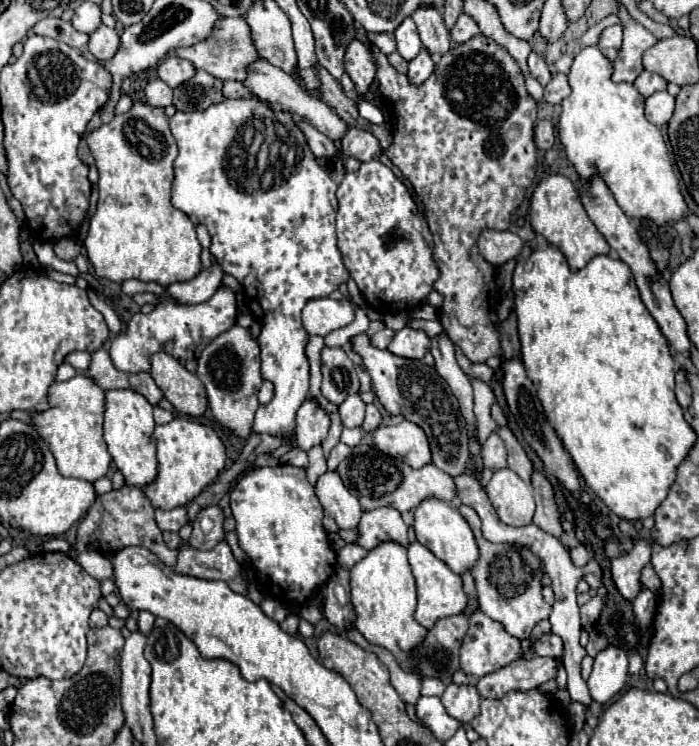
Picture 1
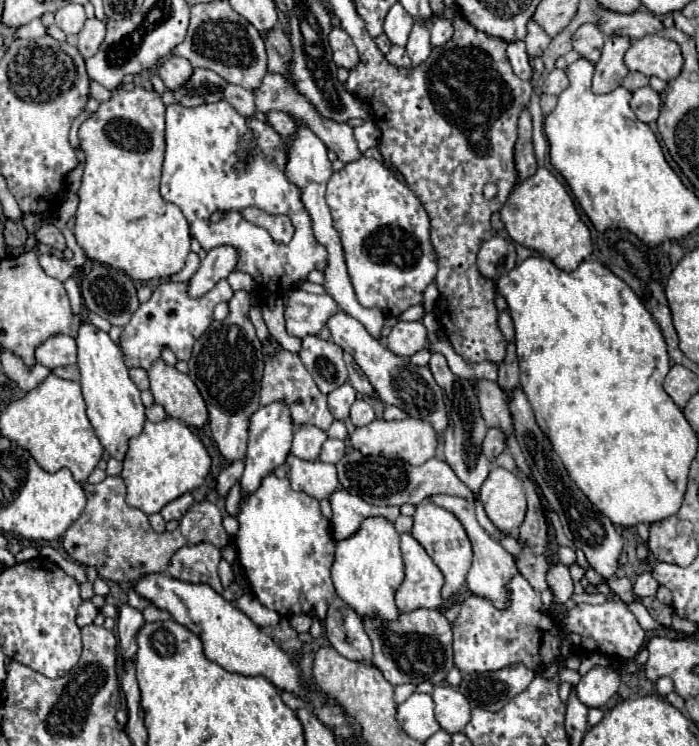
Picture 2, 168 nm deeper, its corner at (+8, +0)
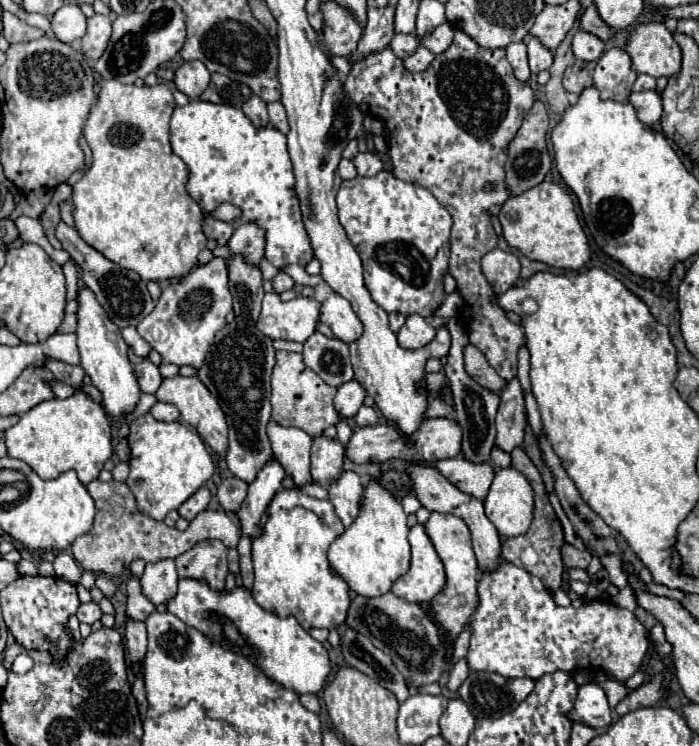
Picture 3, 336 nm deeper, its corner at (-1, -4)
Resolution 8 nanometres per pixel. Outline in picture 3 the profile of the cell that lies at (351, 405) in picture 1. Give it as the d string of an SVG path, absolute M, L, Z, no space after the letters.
M353 379L351 383L345 383L343 387L337 389L337 395L335 395L335 409L337 413L343 417L343 419L351 419L357 415L359 407L363 405L363 399L365 399L365 391L363 387Z

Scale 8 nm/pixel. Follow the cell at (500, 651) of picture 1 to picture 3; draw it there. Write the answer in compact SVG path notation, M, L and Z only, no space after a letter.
M503 561L497 571L481 575L479 605L471 617L471 633L471 647L467 653L469 667L473 671L493 671L509 679L525 675L539 679L541 675L555 671L575 675L583 669L601 669L613 675L615 681L623 683L635 671L639 671L645 651L651 647L649 633L633 611L603 601L589 601L581 607L559 607L539 577L507 561Z

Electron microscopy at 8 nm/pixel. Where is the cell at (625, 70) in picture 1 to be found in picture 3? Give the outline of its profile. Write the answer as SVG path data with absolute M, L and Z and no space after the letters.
M609 49L597 61L593 85L601 91L601 99L627 101L637 73L631 69L631 57L625 49Z

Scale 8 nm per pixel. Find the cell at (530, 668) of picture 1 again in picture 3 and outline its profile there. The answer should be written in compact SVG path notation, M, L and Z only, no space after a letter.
M471 671L459 687L459 697L471 707L475 717L501 717L511 713L533 691L535 681L531 677L507 679L497 673Z

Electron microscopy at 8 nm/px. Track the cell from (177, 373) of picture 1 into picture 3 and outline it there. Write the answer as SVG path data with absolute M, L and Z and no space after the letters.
M175 375L169 379L163 379L159 391L155 393L155 397L163 403L171 403L179 409L181 419L187 421L191 427L197 429L199 437L203 441L207 441L211 445L211 449L215 453L219 453L221 457L227 453L227 423L225 423L225 415L217 403L217 399L209 393L209 389L197 379L197 377L183 377L183 375Z

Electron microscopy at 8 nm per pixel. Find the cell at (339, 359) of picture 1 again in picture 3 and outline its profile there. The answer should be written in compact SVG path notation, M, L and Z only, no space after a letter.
M313 333L303 347L303 359L305 365L331 387L341 387L353 379L349 347L335 337L329 339L321 333Z

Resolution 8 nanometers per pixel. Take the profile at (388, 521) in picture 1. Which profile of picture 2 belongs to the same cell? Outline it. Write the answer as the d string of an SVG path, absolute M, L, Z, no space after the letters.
M338 487L330 495L332 505L332 537L336 541L354 535L362 523L362 519L372 515L382 515L390 521L396 521L400 515L398 507L374 507L366 501L358 499L358 495L350 495L350 491Z

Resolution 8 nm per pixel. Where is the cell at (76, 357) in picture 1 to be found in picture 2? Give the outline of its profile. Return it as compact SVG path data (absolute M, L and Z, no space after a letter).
M54 335L46 339L34 353L36 363L44 367L60 367L76 363L76 341L70 335Z

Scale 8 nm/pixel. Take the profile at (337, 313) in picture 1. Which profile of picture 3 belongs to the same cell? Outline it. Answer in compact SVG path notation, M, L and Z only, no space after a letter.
M265 293L257 327L271 339L305 343L317 331L319 309L321 301L315 297L299 295L283 303L277 293Z

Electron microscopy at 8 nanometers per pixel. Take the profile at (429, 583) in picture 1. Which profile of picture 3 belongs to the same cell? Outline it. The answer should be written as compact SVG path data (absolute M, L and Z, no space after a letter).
M415 525L409 531L411 569L393 583L393 593L409 603L431 603L445 587L445 569L429 541L425 527Z

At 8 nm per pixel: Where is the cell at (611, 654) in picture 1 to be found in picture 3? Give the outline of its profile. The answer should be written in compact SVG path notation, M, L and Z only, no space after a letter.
M587 683L579 687L571 719L587 723L595 729L611 725L611 709L607 703L607 695L599 683Z

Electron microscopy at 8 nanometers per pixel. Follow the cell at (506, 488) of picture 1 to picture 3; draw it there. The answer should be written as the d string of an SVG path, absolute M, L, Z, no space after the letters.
M513 467L497 471L485 499L485 513L501 537L527 533L533 521L533 489L529 481Z

